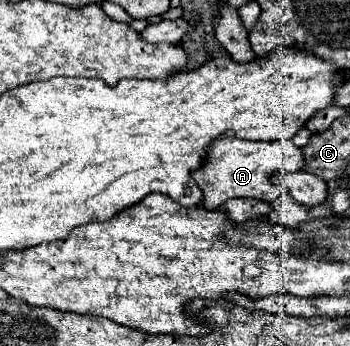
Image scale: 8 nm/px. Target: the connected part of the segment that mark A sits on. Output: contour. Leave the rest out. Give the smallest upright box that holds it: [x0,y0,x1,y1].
[193,135,305,209]

